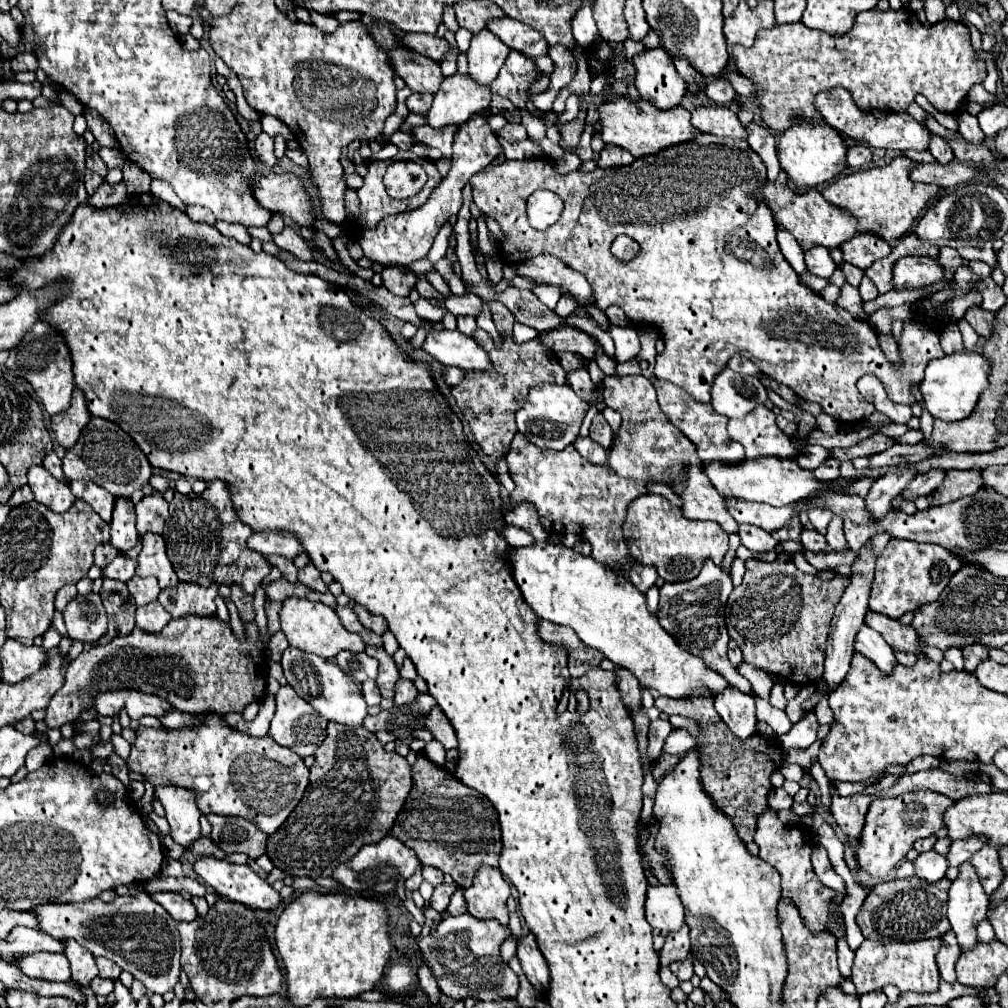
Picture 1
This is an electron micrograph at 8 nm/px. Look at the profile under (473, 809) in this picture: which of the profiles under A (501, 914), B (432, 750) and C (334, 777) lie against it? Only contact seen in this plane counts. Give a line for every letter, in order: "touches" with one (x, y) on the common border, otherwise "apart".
A: touches (476, 873)
B: touches (432, 761)
C: touches (405, 800)

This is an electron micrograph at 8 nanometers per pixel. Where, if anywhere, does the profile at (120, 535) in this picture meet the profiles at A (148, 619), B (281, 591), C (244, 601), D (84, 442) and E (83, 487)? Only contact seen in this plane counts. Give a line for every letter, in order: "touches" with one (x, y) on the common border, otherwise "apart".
A: apart
B: apart
C: apart
D: touches (122, 497)
E: touches (112, 511)

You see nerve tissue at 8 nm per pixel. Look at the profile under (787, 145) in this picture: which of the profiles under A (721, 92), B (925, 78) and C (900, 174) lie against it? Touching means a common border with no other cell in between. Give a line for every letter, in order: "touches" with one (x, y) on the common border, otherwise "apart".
A: apart
B: touches (799, 118)
C: touches (830, 181)

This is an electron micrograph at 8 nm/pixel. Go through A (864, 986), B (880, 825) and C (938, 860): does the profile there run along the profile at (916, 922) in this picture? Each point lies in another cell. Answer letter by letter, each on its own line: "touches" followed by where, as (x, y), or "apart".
A: touches (900, 940)
B: touches (885, 880)
C: touches (929, 880)

